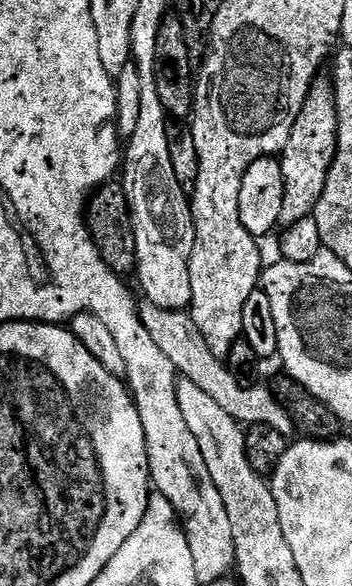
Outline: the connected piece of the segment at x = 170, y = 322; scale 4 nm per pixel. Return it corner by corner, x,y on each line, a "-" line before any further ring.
146,303
138,306
139,319
144,327
149,331
149,336
153,338
153,343
161,347
165,359
173,363
180,378
197,383
205,395
210,395
219,406
240,425
246,427
249,425
268,425
281,435
290,438
296,432
293,419
285,411
283,402
279,400
274,392
271,393
263,385
239,385
240,378
227,368
226,364
220,358
215,357
205,343
201,331
193,323
190,312
172,311
162,309
156,305

